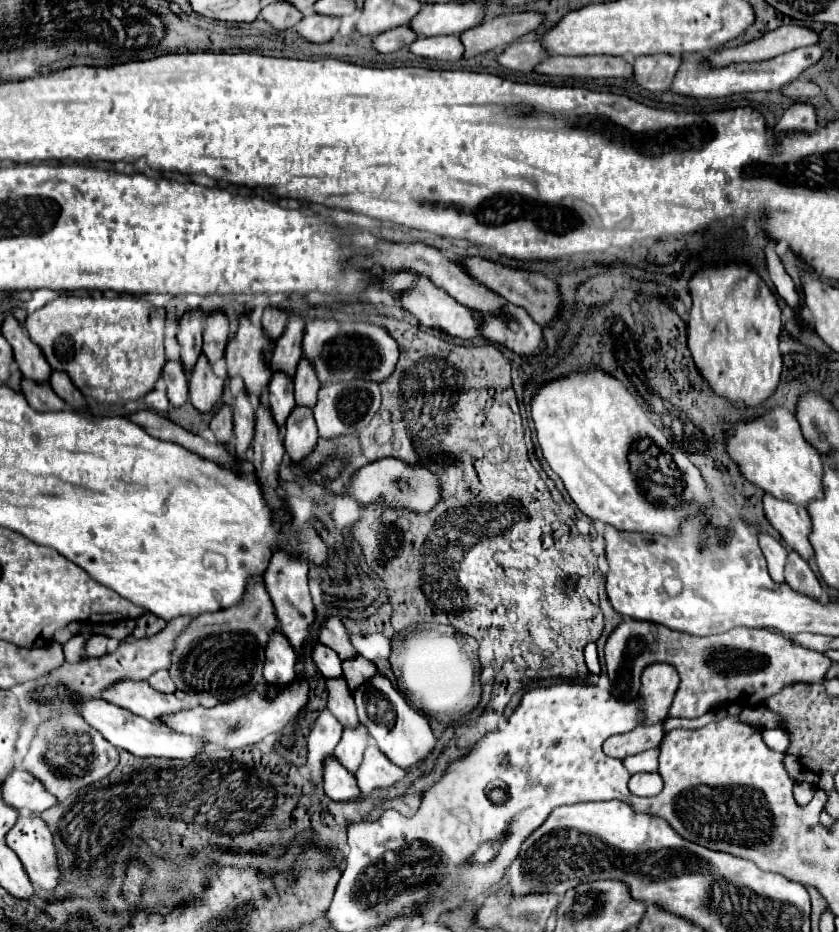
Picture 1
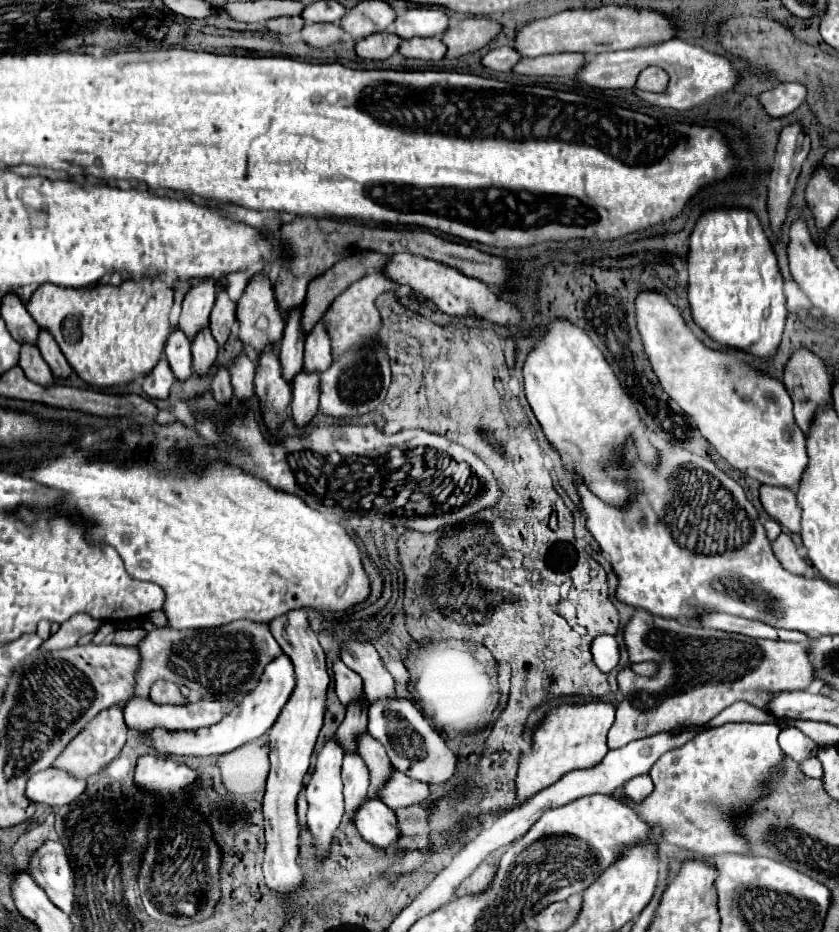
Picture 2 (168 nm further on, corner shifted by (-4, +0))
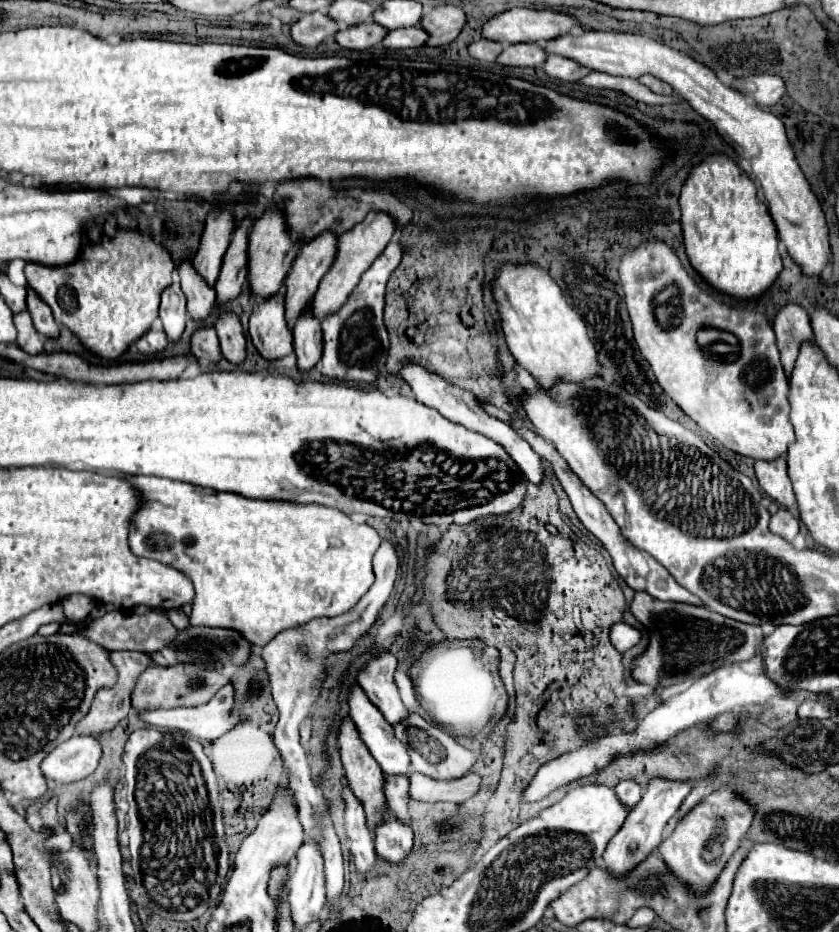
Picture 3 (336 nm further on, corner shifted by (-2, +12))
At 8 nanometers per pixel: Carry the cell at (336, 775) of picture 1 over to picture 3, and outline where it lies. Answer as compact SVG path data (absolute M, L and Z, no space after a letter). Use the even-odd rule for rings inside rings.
M385 810L381 822L373 830L375 836L375 852L387 862L399 862L411 852L413 832L411 828L395 816L393 810Z

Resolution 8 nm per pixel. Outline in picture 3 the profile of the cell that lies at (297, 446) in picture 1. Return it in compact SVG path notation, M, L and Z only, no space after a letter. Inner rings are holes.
M311 308L293 326L293 348L297 354L297 368L309 372L317 366L323 352L323 332L321 322L311 316Z

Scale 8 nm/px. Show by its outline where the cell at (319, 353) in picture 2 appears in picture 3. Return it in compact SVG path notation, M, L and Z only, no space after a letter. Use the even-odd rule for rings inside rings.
M371 212L361 224L357 224L351 232L345 232L339 238L335 262L329 268L329 272L323 276L323 280L319 282L319 288L315 292L315 300L311 306L311 312L317 320L323 320L323 318L339 312L339 308L347 302L349 294L355 290L361 274L373 264L373 260L383 252L383 248L387 246L387 242L393 236L395 236L395 224L391 224L391 218L383 212L379 212L379 214Z

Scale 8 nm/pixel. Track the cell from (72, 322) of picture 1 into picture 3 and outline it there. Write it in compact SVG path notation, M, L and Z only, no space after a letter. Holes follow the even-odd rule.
M117 230L117 236L101 244L87 244L83 260L67 268L27 264L25 278L29 288L53 310L55 320L69 328L83 348L97 358L117 360L157 320L159 298L171 284L173 270L171 256L153 238Z

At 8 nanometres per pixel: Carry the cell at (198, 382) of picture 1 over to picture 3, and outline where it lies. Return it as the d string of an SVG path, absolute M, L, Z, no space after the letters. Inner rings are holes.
M183 262L179 268L181 276L181 290L187 296L187 312L195 322L209 318L215 308L215 290L207 288L199 276L195 276L195 268L191 262Z

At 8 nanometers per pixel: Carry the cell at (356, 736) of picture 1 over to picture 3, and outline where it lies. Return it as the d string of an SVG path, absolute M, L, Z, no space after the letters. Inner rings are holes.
M341 778L341 798L345 802L345 832L349 838L349 850L355 858L355 866L359 872L367 872L373 868L373 862L377 858L373 848L373 834L367 828L365 810L363 804L357 800L357 796L351 792L347 778Z

